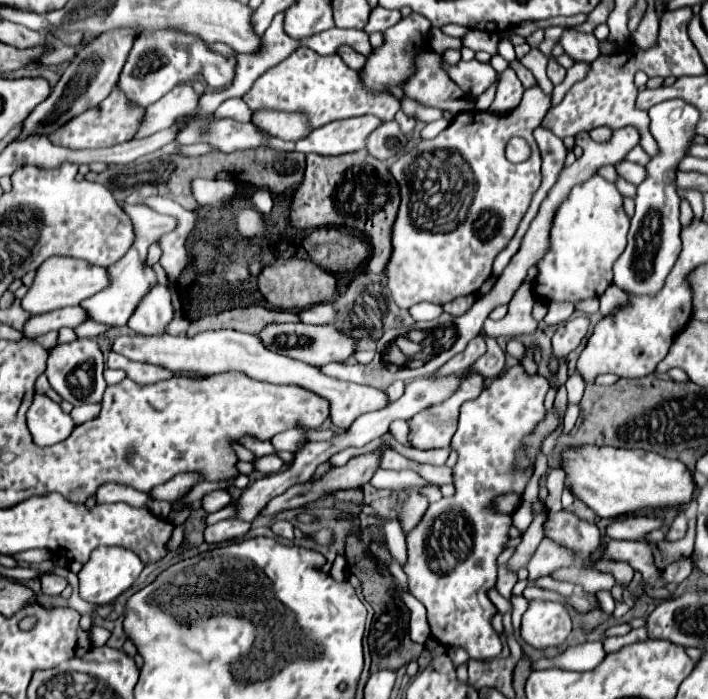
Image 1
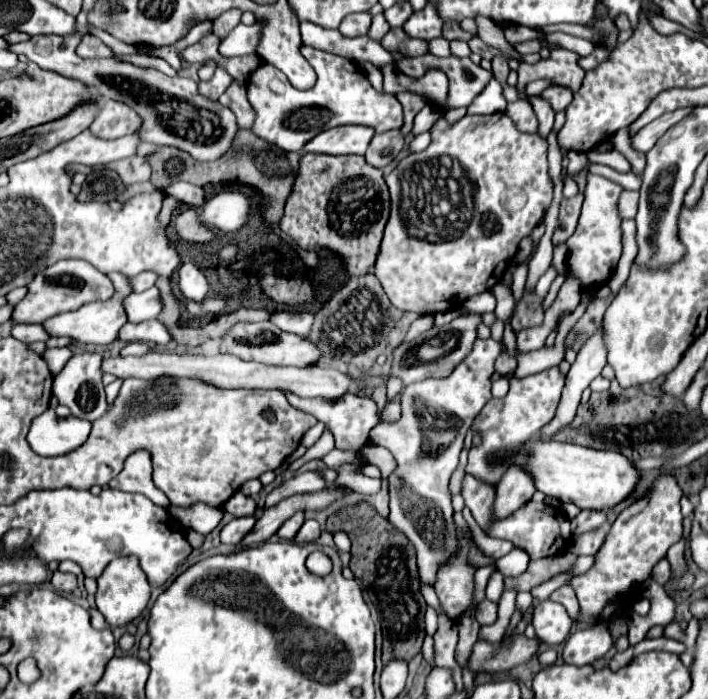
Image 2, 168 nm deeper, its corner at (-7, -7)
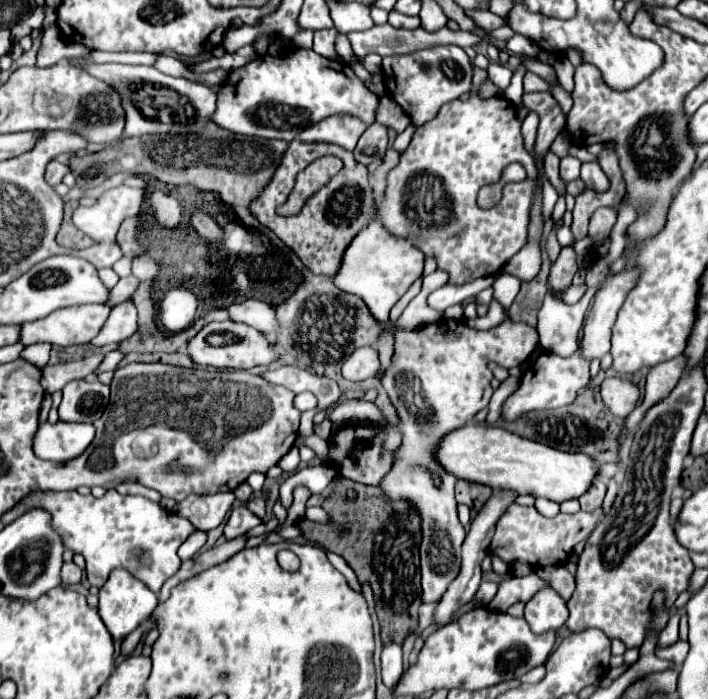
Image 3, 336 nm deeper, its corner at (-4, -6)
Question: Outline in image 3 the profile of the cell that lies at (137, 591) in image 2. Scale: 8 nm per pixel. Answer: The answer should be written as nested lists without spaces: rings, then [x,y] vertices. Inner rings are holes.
[[[113,569],[107,583],[99,589],[99,607],[97,609],[99,609],[99,615],[105,627],[113,635],[113,639],[123,639],[151,615],[157,603],[159,603],[157,595],[151,589],[147,589],[139,579],[135,579],[131,573],[127,573],[127,569]]]

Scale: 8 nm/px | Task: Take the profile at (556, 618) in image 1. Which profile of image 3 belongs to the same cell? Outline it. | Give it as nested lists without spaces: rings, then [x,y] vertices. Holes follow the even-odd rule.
[[[543,589],[525,605],[525,619],[535,633],[557,631],[567,621],[567,605],[565,601],[551,589]]]

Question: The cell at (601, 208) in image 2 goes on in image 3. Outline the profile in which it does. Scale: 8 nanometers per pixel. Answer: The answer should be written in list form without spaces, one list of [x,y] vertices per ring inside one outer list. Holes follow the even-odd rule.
[[[583,163],[581,165],[581,181],[587,189],[593,191],[607,191],[611,187],[609,177],[603,173],[599,163]]]

